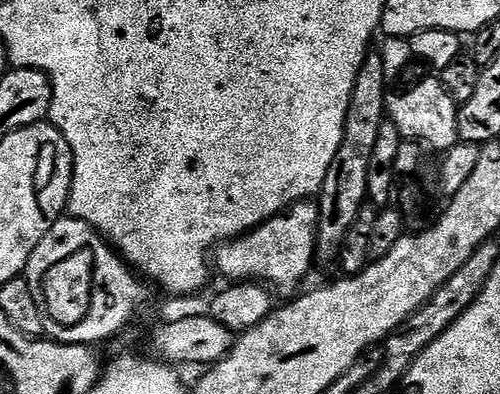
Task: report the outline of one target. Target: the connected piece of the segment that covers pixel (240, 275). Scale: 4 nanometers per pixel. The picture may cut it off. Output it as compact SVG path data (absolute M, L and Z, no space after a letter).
M314 201L296 202L284 213L261 223L240 238L224 242L213 254L213 266L232 283L255 282L276 286L279 290L291 290L311 270L316 261L315 237L319 208Z

